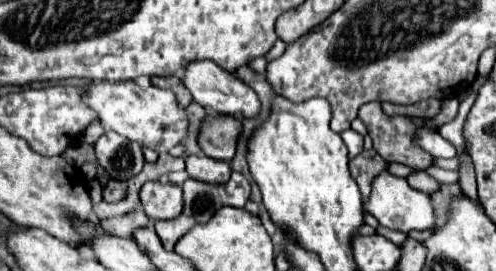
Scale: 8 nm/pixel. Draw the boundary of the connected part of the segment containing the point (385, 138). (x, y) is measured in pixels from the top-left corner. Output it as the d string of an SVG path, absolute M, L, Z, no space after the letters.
M379 102L363 104L359 118L367 126L375 152L379 152L387 162L401 162L417 170L425 170L433 164L433 156L411 142L417 126L409 118L383 116Z

